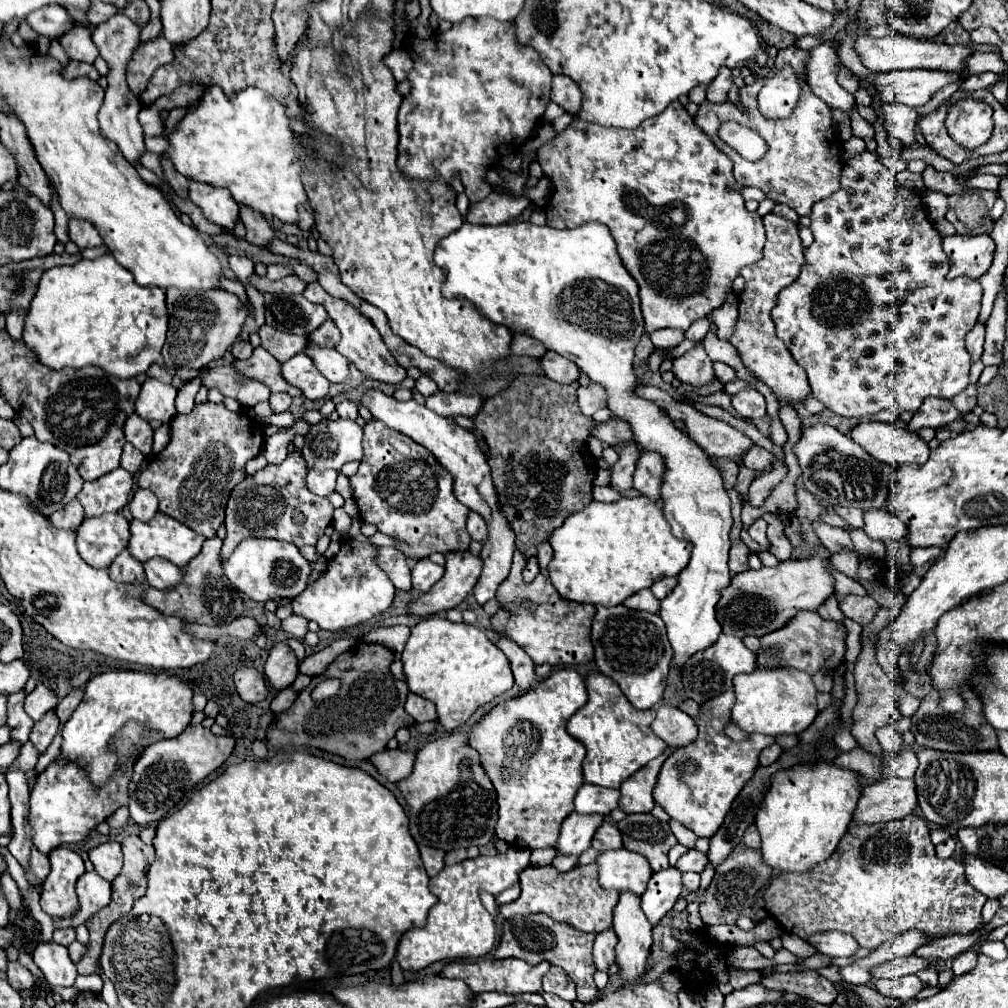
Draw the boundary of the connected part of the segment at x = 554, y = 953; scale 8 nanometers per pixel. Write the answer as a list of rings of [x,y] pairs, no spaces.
[[[530,914],[522,918],[512,918],[504,922],[504,934],[502,942],[496,948],[494,956],[498,960],[504,958],[520,958],[532,966],[538,966],[540,962],[548,960],[554,966],[560,966],[566,970],[566,974],[576,982],[578,1000],[582,1004],[592,1004],[598,996],[598,988],[592,980],[592,974],[596,972],[596,966],[592,962],[592,944],[594,934],[582,934],[570,926],[560,926],[552,918],[546,918],[546,914]]]

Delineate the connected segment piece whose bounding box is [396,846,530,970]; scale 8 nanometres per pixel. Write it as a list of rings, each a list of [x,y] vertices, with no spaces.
[[[510,846],[504,854],[468,858],[454,866],[446,866],[438,876],[430,878],[430,892],[438,896],[438,904],[430,908],[426,928],[412,928],[400,938],[396,960],[402,970],[422,970],[438,960],[478,958],[492,952],[496,946],[496,924],[480,902],[480,890],[500,894],[514,886],[520,872],[528,866],[530,850]]]

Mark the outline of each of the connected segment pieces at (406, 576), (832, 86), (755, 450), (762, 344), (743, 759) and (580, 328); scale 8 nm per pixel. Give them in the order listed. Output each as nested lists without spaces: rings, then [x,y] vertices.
[[[382,546],[378,548],[378,564],[382,564],[382,570],[390,576],[390,580],[394,582],[394,586],[398,590],[410,590],[412,584],[412,570],[408,566],[408,560],[406,556],[396,550],[396,548],[388,548],[388,546]]]
[[[820,44],[812,48],[810,54],[812,60],[808,64],[806,74],[814,94],[818,94],[830,108],[842,110],[846,116],[850,116],[856,100],[836,82],[836,64],[838,64],[836,50],[832,48],[832,44]]]
[[[752,446],[744,456],[742,456],[742,462],[744,466],[752,468],[752,470],[764,470],[772,464],[772,454],[760,446]]]
[[[768,214],[764,216],[764,228],[766,228],[766,246],[764,246],[764,258],[752,266],[746,266],[740,270],[740,276],[746,280],[744,290],[740,292],[740,304],[738,304],[738,326],[730,342],[738,348],[740,358],[744,366],[750,370],[754,378],[758,378],[762,384],[766,384],[778,400],[782,400],[788,406],[802,404],[812,392],[808,386],[808,378],[804,370],[798,366],[798,362],[792,358],[790,350],[778,340],[774,332],[774,322],[770,318],[770,310],[776,306],[776,296],[782,288],[790,286],[802,266],[804,266],[804,248],[798,236],[798,224]]]
[[[728,690],[700,704],[700,712],[696,716],[698,738],[684,748],[672,750],[672,754],[662,764],[658,782],[654,786],[656,804],[660,804],[670,814],[670,818],[682,822],[700,838],[712,838],[714,832],[722,826],[734,798],[738,796],[742,786],[752,778],[758,766],[760,752],[776,742],[772,736],[758,732],[750,734],[742,742],[728,738],[724,730],[732,722],[730,710],[734,702],[734,690]]]
[[[464,222],[460,230],[452,232],[450,236],[442,238],[438,248],[436,248],[436,254],[434,254],[434,262],[446,270],[446,282],[444,282],[444,294],[448,298],[458,298],[458,300],[468,300],[474,304],[474,308],[484,316],[488,318],[490,322],[494,324],[502,324],[506,328],[510,328],[512,332],[518,332],[518,334],[528,334],[540,342],[544,342],[544,346],[548,350],[554,350],[570,360],[574,360],[578,364],[578,368],[582,372],[588,374],[588,378],[592,382],[598,382],[602,386],[606,386],[608,390],[608,408],[612,410],[612,416],[620,418],[620,420],[626,420],[630,422],[632,430],[634,430],[634,440],[640,448],[644,450],[654,450],[654,452],[660,452],[664,454],[664,458],[668,460],[666,464],[666,474],[664,474],[664,486],[662,486],[662,504],[664,504],[664,516],[666,520],[670,522],[672,526],[672,532],[674,536],[682,538],[682,540],[688,540],[694,544],[692,548],[692,556],[690,556],[690,562],[686,566],[686,570],[680,572],[678,576],[678,586],[672,590],[672,594],[668,594],[662,602],[660,602],[660,616],[662,620],[666,622],[666,628],[668,628],[668,638],[670,638],[670,644],[674,648],[674,660],[672,664],[678,664],[680,668],[684,666],[684,662],[698,650],[704,650],[708,648],[710,644],[716,642],[718,634],[722,632],[720,630],[720,624],[716,620],[716,604],[718,604],[718,598],[720,598],[720,590],[722,588],[728,588],[730,586],[730,570],[728,570],[728,550],[730,550],[730,526],[732,526],[732,516],[730,516],[730,498],[724,490],[724,482],[722,482],[722,476],[718,472],[718,468],[714,468],[708,460],[708,456],[700,450],[700,446],[696,446],[696,442],[692,442],[682,430],[678,430],[672,420],[654,404],[654,402],[648,402],[648,400],[642,400],[638,396],[634,396],[634,388],[636,388],[636,374],[632,370],[634,366],[634,348],[644,332],[644,320],[642,320],[642,312],[640,312],[640,298],[638,298],[638,286],[636,282],[630,278],[630,274],[626,272],[626,268],[622,266],[622,260],[618,258],[618,252],[616,252],[616,242],[608,230],[608,226],[604,224],[598,224],[598,222],[590,222],[586,226],[580,226],[580,228],[572,228],[572,230],[556,230],[556,228],[550,228],[550,226],[536,226],[532,222],[510,222],[510,224],[500,224],[500,226],[484,226],[484,224],[470,224],[470,222]]]

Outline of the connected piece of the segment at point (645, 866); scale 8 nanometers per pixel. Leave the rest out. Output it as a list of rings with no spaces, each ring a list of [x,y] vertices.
[[[606,850],[596,856],[598,866],[598,882],[604,890],[632,892],[642,896],[646,892],[646,884],[652,876],[650,864],[640,854],[620,850]]]

